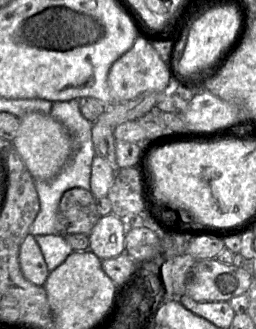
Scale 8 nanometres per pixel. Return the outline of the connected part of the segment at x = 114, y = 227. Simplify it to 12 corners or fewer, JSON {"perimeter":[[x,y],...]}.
{"perimeter":[[113,213],[88,235],[89,250],[105,260],[125,252],[127,226]]}

